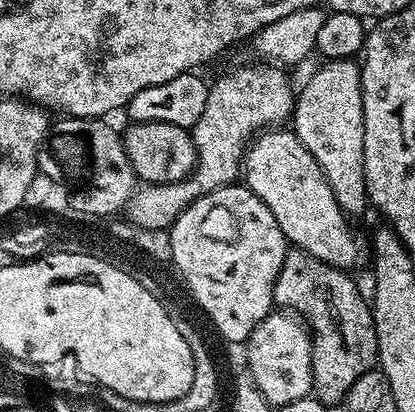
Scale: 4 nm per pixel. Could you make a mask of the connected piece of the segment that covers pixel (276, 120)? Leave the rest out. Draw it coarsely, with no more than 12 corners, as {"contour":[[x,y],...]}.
{"contour":[[281,66],[209,84],[198,164],[139,186],[124,209],[181,209],[243,174],[259,133],[291,118]]}

